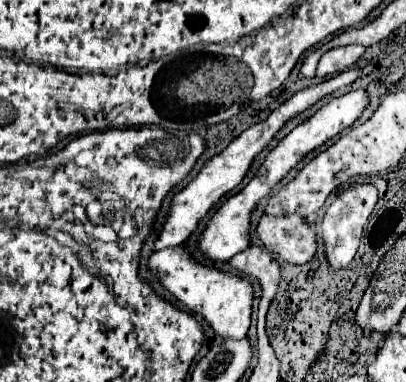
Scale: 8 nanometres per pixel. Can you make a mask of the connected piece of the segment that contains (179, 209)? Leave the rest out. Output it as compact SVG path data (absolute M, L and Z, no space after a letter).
M348 69L348 71L342 71L342 73L338 73L336 77L332 77L332 79L328 79L328 81L322 81L322 83L318 83L318 85L314 85L314 87L308 87L308 89L304 89L304 91L298 91L294 97L290 97L286 103L282 103L276 111L272 111L266 121L260 121L260 123L248 127L248 129L246 129L240 137L236 137L220 155L216 155L214 159L210 159L210 161L202 167L202 171L198 173L198 177L196 177L188 187L184 187L178 195L174 195L174 199L172 199L172 211L170 211L170 215L168 215L168 221L164 223L164 229L162 229L160 237L158 237L156 243L154 243L156 251L184 243L184 241L196 231L196 227L200 225L200 221L204 219L204 215L208 215L208 211L210 211L226 193L230 193L236 185L242 183L242 179L246 177L246 173L248 173L254 157L268 147L268 143L276 137L276 133L282 129L282 125L284 125L288 119L300 115L302 111L306 111L308 107L312 107L314 103L318 103L322 97L334 93L336 89L354 83L358 77L360 77L360 69Z

